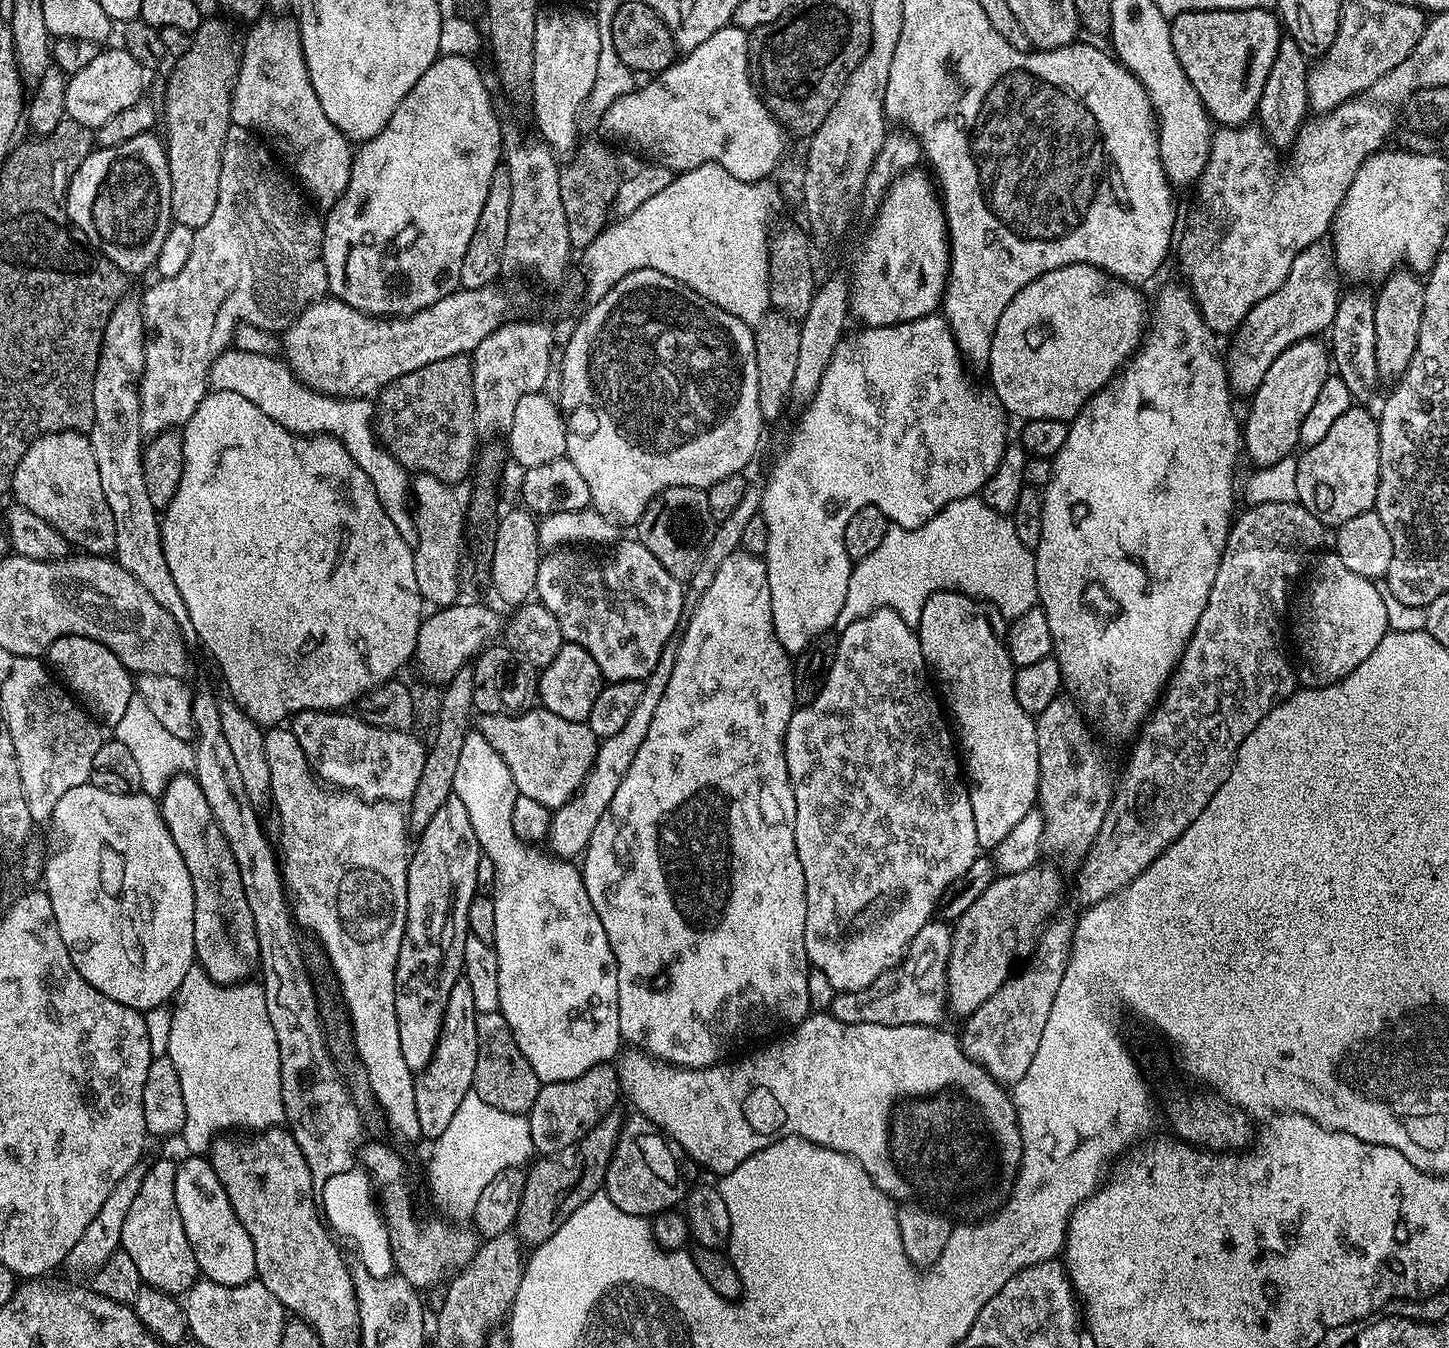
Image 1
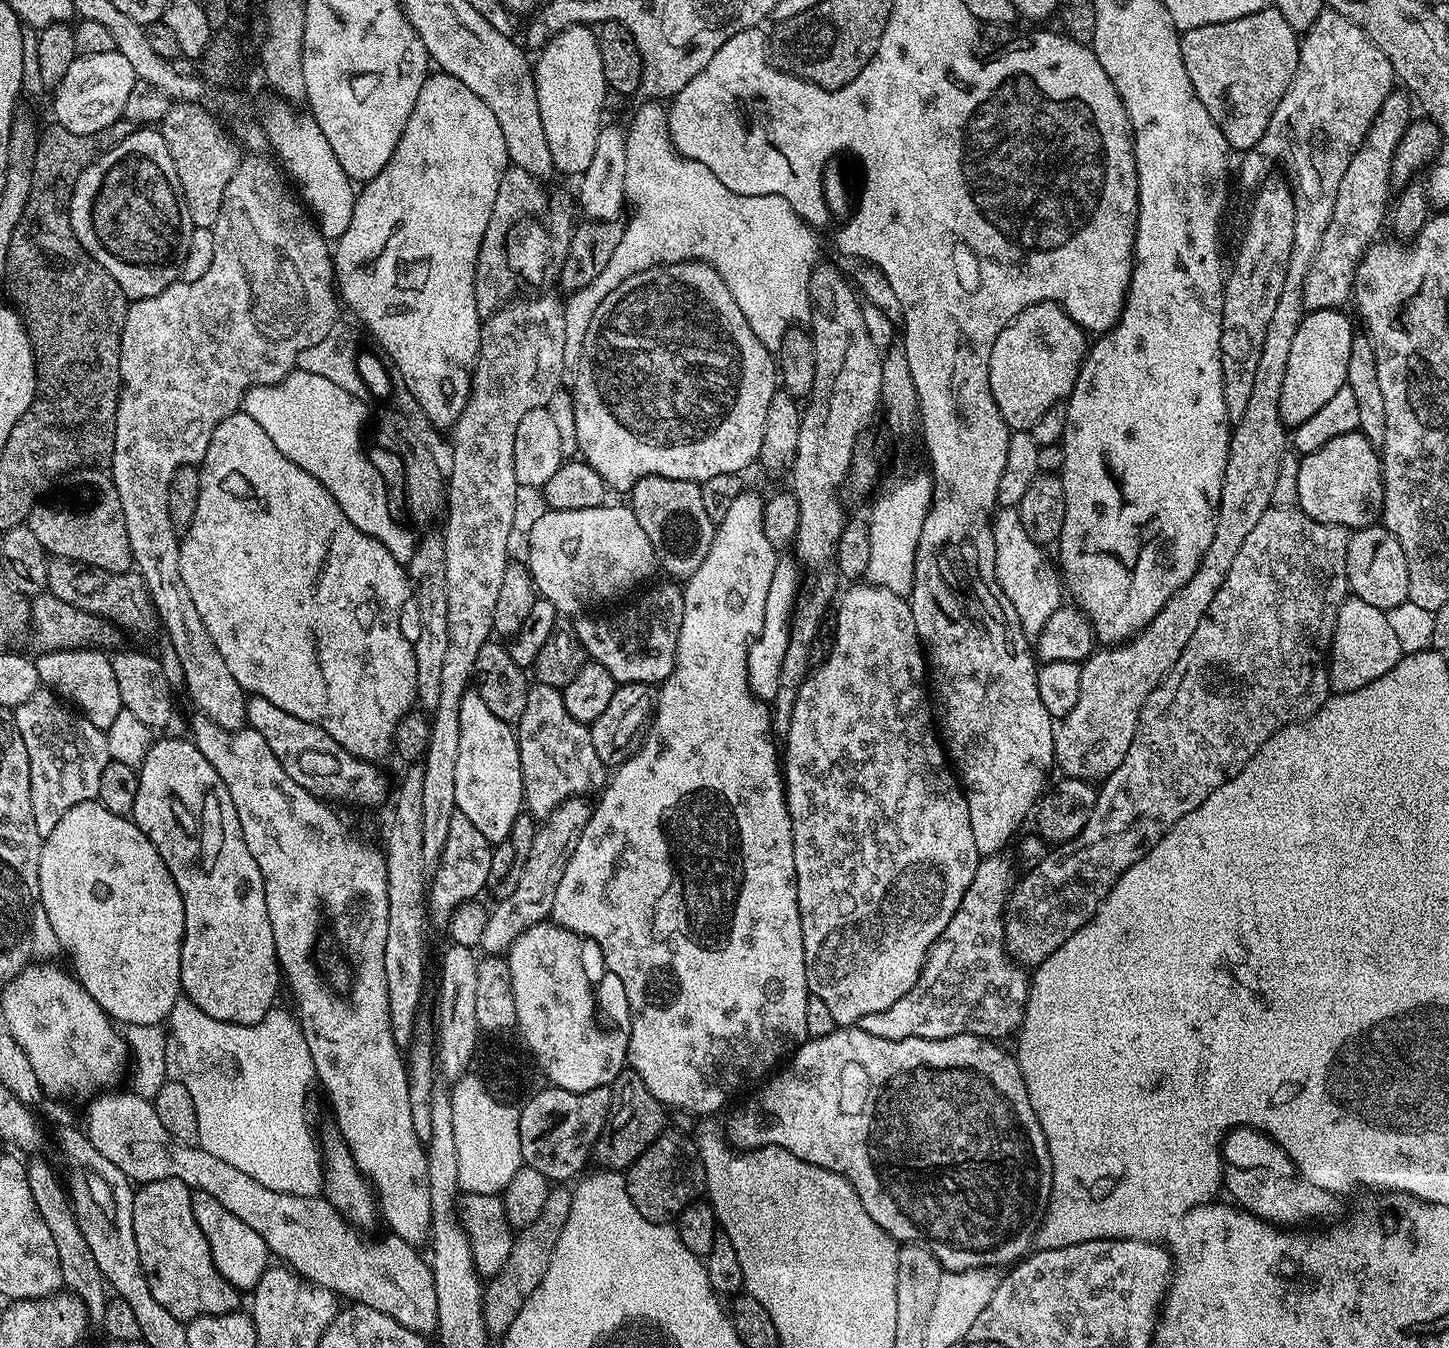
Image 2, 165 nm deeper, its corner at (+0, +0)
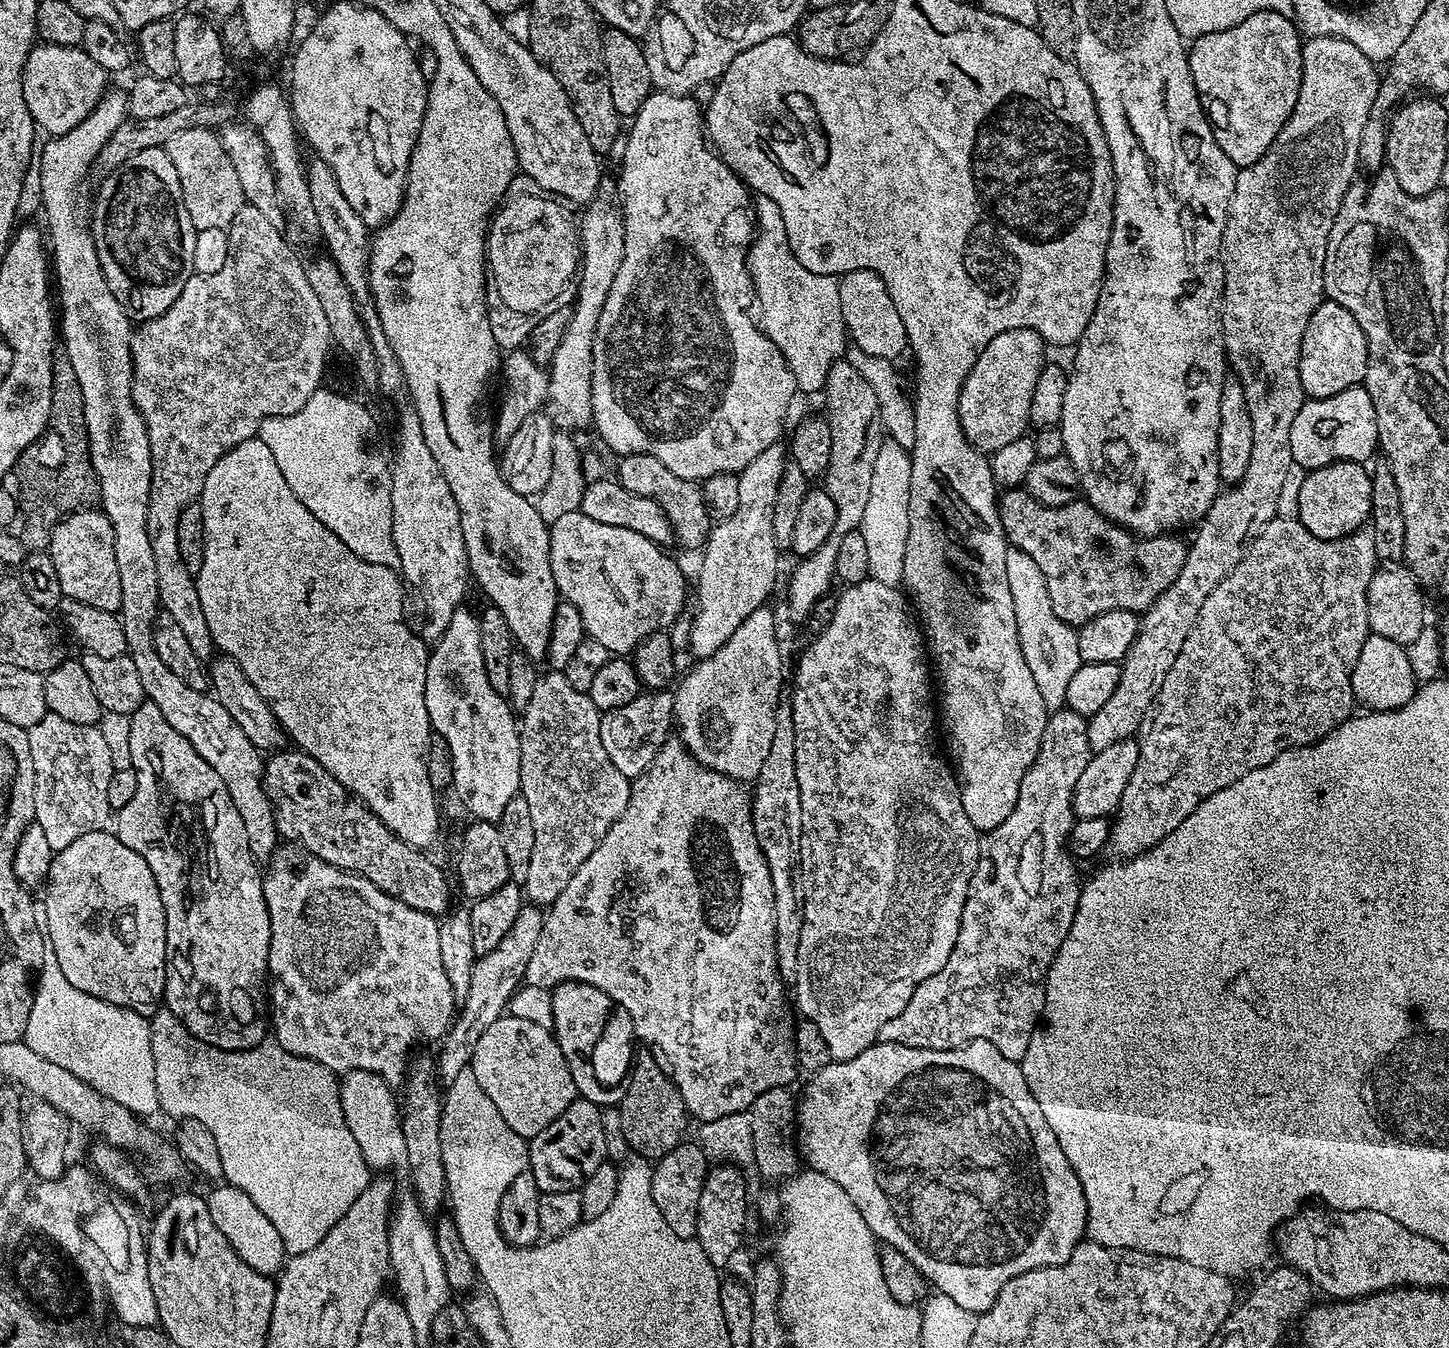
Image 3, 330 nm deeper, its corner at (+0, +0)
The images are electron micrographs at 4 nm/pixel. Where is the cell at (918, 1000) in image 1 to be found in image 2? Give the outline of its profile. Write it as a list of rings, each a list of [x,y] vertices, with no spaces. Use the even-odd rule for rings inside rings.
[[[1004,854],[983,857],[954,918],[950,918],[946,930],[929,950],[928,961],[924,963],[916,985],[902,994],[894,1006],[878,1010],[878,1014],[866,1014],[858,1027],[874,1038],[887,1040],[945,1040],[967,1033],[969,1036],[983,1036],[993,1042],[1000,1042],[1003,1036],[1011,1032],[1013,1035],[1024,1021],[1030,983],[1029,973],[1009,956],[1008,948],[1004,945],[1004,910],[1008,907],[1008,897],[1013,887],[1012,864]]]

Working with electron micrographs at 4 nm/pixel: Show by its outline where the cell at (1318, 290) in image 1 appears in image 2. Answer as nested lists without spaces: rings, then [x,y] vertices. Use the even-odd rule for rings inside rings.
[[[1392,91],[1380,108],[1376,121],[1369,126],[1366,138],[1354,154],[1350,166],[1346,166],[1346,174],[1342,174],[1342,182],[1338,182],[1338,198],[1334,202],[1334,214],[1330,214],[1330,226],[1326,226],[1326,234],[1322,234],[1314,262],[1304,279],[1305,309],[1343,309],[1347,300],[1349,303],[1352,283],[1356,279],[1356,266],[1368,245],[1381,235],[1380,227],[1383,224],[1385,227],[1390,212],[1390,197],[1394,192],[1391,162],[1404,132],[1414,120],[1412,108],[1413,101],[1403,91]]]

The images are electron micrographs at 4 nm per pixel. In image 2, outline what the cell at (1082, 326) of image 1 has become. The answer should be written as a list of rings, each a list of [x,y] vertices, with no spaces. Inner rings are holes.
[[[1049,300],[1026,306],[1005,326],[988,359],[988,390],[1012,432],[1031,430],[1050,406],[1067,401],[1089,348],[1084,329]]]

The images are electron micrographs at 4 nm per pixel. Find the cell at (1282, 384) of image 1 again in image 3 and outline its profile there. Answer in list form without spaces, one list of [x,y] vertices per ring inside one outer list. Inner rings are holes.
[[[1330,299],[1310,314],[1310,322],[1306,322],[1306,334],[1302,334],[1302,350],[1298,362],[1298,374],[1302,378],[1302,390],[1305,397],[1317,400],[1330,398],[1334,394],[1342,394],[1342,390],[1363,385],[1366,366],[1368,365],[1368,343],[1366,334],[1362,334],[1362,326],[1358,326],[1358,318],[1346,310],[1346,306],[1338,306]]]

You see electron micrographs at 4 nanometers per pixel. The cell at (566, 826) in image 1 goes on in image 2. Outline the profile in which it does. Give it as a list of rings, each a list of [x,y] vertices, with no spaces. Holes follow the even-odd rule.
[[[577,798],[559,804],[543,821],[544,828],[536,832],[532,845],[528,848],[528,857],[523,857],[518,868],[520,881],[512,888],[512,893],[495,909],[489,911],[486,931],[482,934],[480,948],[488,954],[504,954],[512,947],[512,943],[526,929],[535,924],[545,923],[552,915],[554,894],[558,891],[558,882],[562,882],[562,874],[566,874],[566,862],[570,862],[570,854],[574,854],[576,840],[582,834],[586,822],[592,816],[593,805],[587,799]]]

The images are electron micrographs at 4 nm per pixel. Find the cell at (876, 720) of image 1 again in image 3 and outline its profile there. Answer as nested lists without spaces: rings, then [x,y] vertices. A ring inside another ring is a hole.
[[[871,578],[847,585],[843,591],[844,593],[836,596],[836,609],[830,626],[824,633],[815,637],[811,641],[813,644],[801,654],[800,665],[796,668],[796,689],[790,697],[796,735],[794,762],[798,794],[802,794],[798,875],[802,885],[804,909],[802,934],[798,938],[794,1004],[798,1012],[800,1007],[799,1015],[803,1019],[818,1026],[826,1046],[830,1046],[833,1061],[858,1058],[862,1050],[877,1043],[884,1023],[890,1022],[890,1018],[898,1018],[898,1014],[906,1010],[906,1002],[910,1002],[916,987],[926,982],[926,978],[938,974],[942,966],[946,966],[946,958],[950,958],[954,942],[958,942],[962,910],[968,897],[970,878],[978,862],[981,837],[974,822],[966,818],[953,765],[946,759],[941,745],[940,748],[936,745],[938,712],[934,707],[934,684],[932,688],[931,682],[928,681],[930,660],[926,655],[926,640],[917,617],[910,611],[905,593],[899,587],[883,585],[882,582]]]

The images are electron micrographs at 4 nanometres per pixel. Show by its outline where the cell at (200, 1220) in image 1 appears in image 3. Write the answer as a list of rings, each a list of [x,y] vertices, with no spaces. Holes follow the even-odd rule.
[[[231,1186],[223,1187],[214,1189],[206,1196],[210,1218],[214,1218],[214,1226],[218,1226],[218,1230],[222,1230],[226,1242],[230,1242],[230,1246],[234,1246],[238,1258],[242,1258],[242,1262],[246,1262],[246,1266],[258,1270],[258,1274],[263,1276],[275,1277],[286,1261],[282,1237],[279,1236],[278,1230],[274,1230],[270,1218],[266,1218],[266,1214],[262,1214],[262,1210],[258,1210],[258,1206],[254,1206],[250,1194]]]

